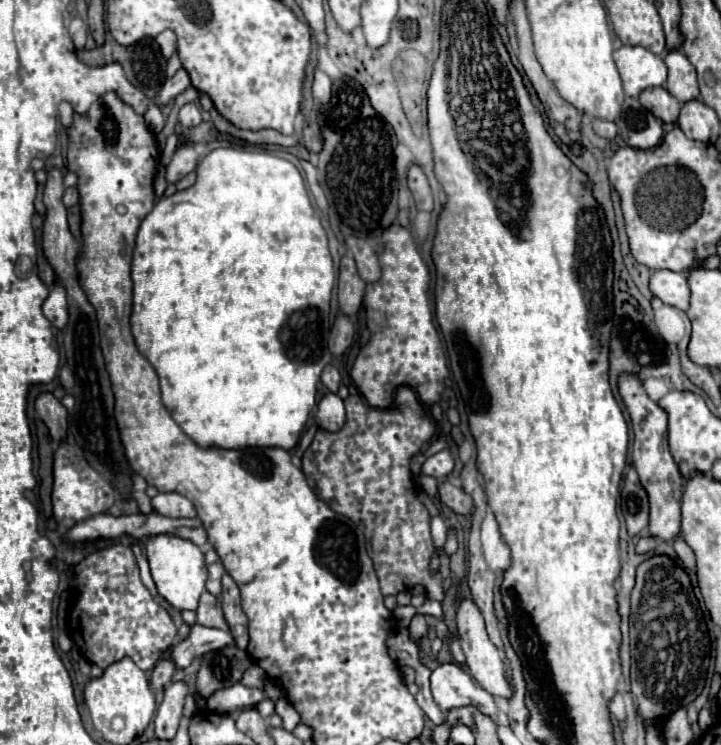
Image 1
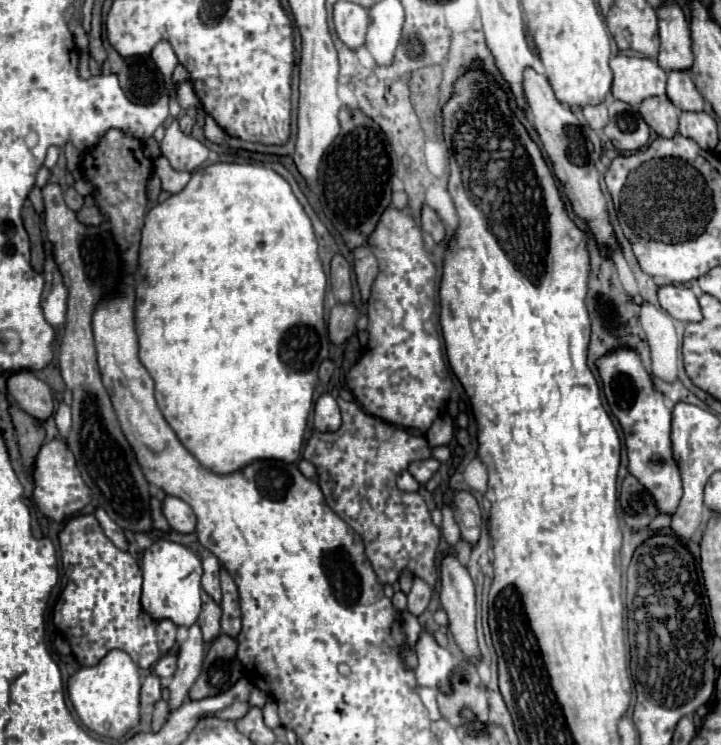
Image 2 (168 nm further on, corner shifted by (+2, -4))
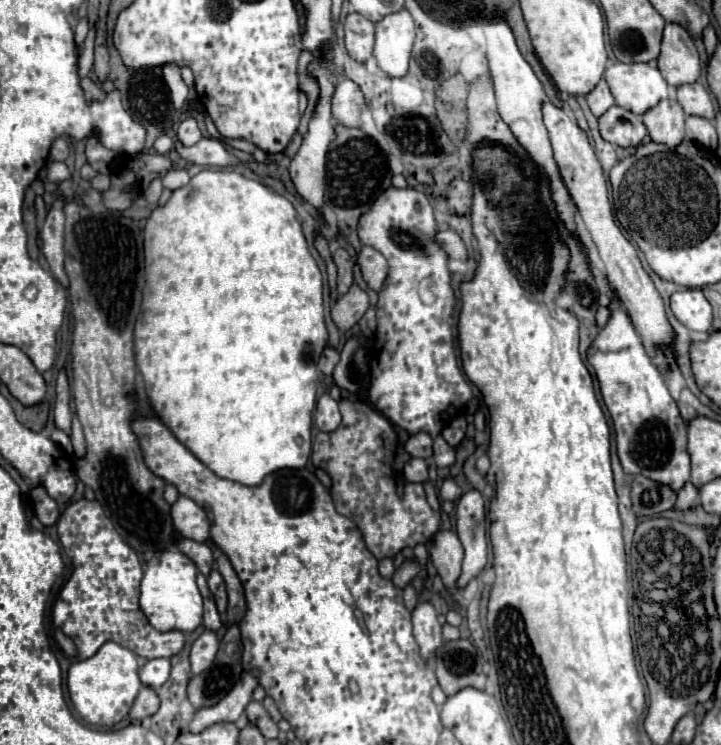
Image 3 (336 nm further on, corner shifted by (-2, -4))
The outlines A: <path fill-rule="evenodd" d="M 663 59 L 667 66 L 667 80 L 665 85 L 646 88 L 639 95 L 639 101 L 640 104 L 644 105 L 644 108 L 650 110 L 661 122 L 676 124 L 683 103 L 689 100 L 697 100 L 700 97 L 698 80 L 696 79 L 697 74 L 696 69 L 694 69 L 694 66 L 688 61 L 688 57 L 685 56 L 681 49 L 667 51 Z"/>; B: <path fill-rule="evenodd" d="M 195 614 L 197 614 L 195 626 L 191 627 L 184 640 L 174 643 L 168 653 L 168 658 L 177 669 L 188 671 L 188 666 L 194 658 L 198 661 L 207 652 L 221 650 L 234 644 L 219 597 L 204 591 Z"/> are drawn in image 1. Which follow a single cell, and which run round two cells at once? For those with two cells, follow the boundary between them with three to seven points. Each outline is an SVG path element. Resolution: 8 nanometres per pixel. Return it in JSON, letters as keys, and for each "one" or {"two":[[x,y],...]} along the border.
{"A":{"two":[[665,85],[673,95],[682,103]]},"B":{"two":[[196,623],[212,627],[228,631]]}}

